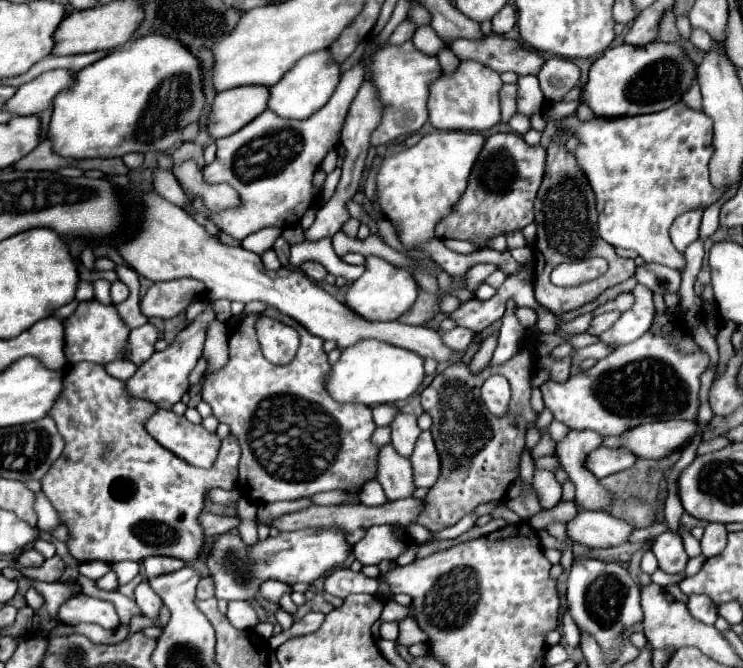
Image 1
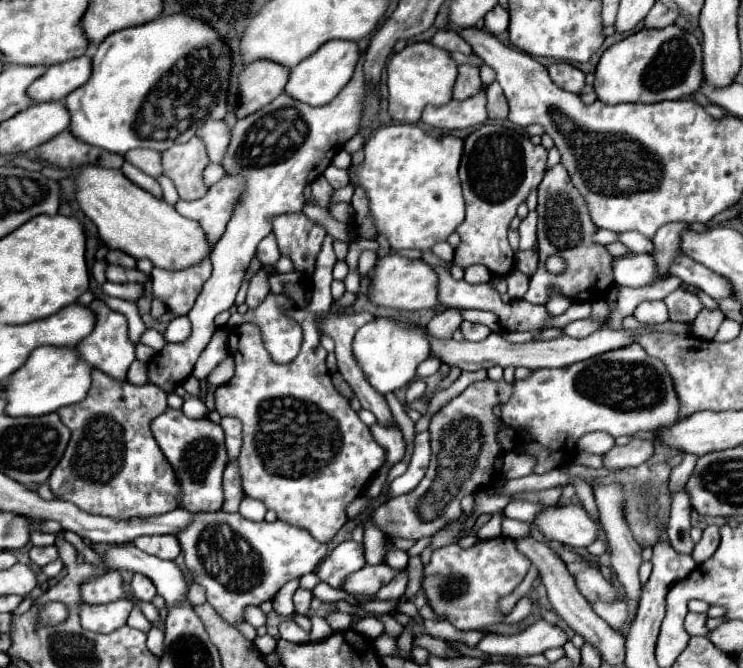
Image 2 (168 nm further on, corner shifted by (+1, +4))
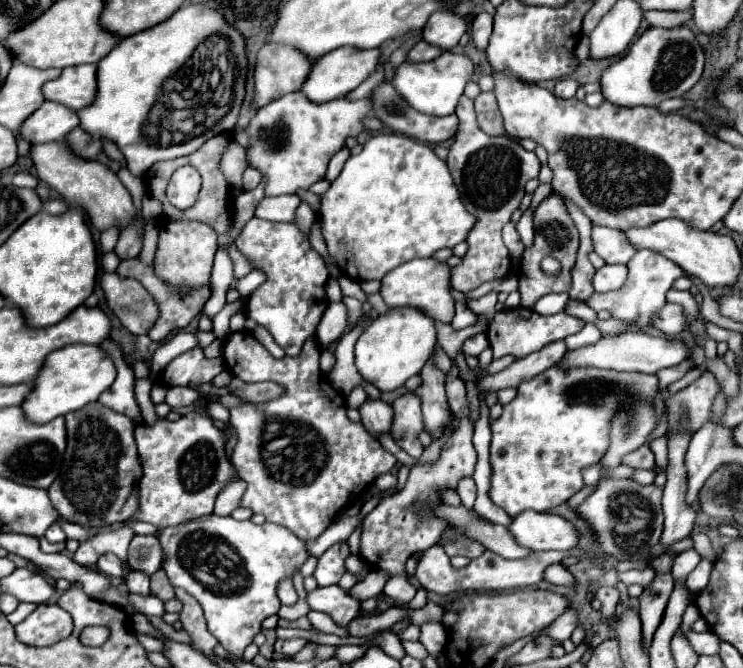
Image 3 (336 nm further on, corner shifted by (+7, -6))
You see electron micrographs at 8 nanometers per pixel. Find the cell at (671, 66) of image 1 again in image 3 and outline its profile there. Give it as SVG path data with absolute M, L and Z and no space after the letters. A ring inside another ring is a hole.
M687 26L673 30L645 30L629 48L629 52L605 68L601 76L601 94L607 102L633 108L633 106L651 106L657 108L663 100L677 98L687 94L703 74L705 56Z

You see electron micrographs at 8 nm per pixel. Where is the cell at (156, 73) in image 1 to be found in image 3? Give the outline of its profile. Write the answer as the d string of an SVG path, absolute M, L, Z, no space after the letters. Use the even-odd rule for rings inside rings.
M181 6L177 10L177 14L173 14L169 20L165 20L165 22L153 26L153 28L147 28L143 32L137 32L133 36L121 38L121 42L117 42L113 46L113 50L97 64L97 96L89 106L85 106L85 110L77 112L77 116L81 120L79 126L87 134L91 134L91 136L95 136L99 140L115 142L117 148L127 158L127 168L131 170L131 174L143 176L155 162L191 154L201 144L205 144L209 138L213 138L217 134L231 132L235 128L235 122L237 122L237 116L239 116L239 108L241 108L243 98L245 98L245 78L247 78L247 56L245 56L245 42L243 42L241 34L237 34L237 30L233 30L217 10L209 10L205 6Z

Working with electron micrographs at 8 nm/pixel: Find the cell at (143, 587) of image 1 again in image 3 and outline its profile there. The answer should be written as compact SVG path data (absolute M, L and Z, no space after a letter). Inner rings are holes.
M135 570L133 574L129 574L127 578L127 588L131 594L139 594L139 596L149 596L149 576Z

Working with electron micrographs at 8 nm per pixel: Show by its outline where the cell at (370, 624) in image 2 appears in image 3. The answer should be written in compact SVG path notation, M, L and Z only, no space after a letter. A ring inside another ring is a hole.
M309 612L309 620L311 620L311 624L313 624L319 632L335 634L335 636L339 636L339 638L347 638L347 636L349 636L341 626L337 628L337 624L333 622L333 618L331 618L329 614L325 614L325 612Z

